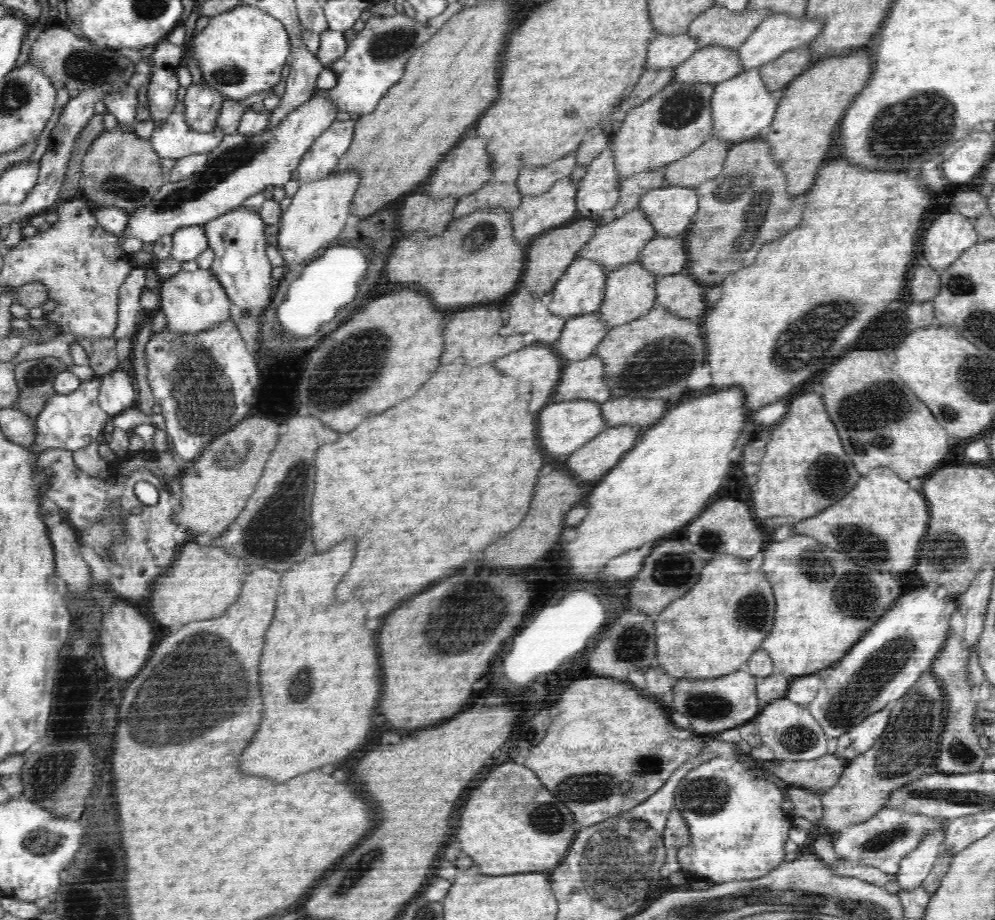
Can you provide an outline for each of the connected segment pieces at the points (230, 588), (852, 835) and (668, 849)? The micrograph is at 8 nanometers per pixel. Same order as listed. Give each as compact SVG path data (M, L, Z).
M193 540L184 543L170 572L156 580L156 588L149 597L156 598L150 602L150 616L164 626L172 626L204 620L204 616L220 616L220 612L226 612L226 608L238 600L244 578L252 572L252 564L230 554L216 545L202 545Z
M882 807L864 822L847 826L834 835L833 847L838 859L844 861L860 861L875 866L888 875L896 875L900 860L916 850L922 838L936 828L945 828L949 823L942 817L930 817L898 809Z
M676 808L672 809L668 813L663 834L665 861L661 866L662 878L668 878L680 870L680 863L677 862L677 850L688 845L690 839L687 824L685 824L683 817Z

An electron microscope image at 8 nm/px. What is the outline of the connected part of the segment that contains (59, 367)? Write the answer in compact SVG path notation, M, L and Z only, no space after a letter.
M53 357L17 364L14 379L18 385L19 398L12 408L36 419L48 400L56 395L55 378L60 372L66 371L66 368L60 359Z

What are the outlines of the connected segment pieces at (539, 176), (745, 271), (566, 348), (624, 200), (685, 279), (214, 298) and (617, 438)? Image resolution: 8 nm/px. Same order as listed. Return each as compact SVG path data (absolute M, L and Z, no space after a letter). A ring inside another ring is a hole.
M576 152L568 153L558 160L530 169L522 167L516 186L523 196L541 195L546 192L560 177L568 176L576 166Z
M844 156L820 167L817 175L816 182L806 190L808 202L802 222L784 238L764 243L754 264L726 275L721 284L722 298L701 318L708 343L705 362L712 370L711 386L719 389L739 385L744 388L745 408L760 410L764 404L783 399L782 396L800 382L806 382L818 370L832 366L872 318L876 320L864 330L862 348L876 348L876 352L880 352L878 314L900 296L906 286L906 274L910 274L908 266L918 242L914 238L920 234L916 228L920 228L922 214L926 206L930 206L930 192L906 172L860 168L850 164ZM890 210L896 220L882 218L882 214L888 214Z
M600 311L574 315L565 322L560 336L555 340L560 357L566 357L568 365L590 358L609 329L608 323L600 317Z
M663 166L652 171L632 173L622 179L619 186L620 196L618 202L613 206L615 218L632 212L633 209L638 209L641 198L649 190L662 187L666 168L667 166Z
M670 273L656 283L655 306L664 305L680 317L700 318L706 310L704 286L690 274Z
M199 268L194 272L180 271L164 279L159 288L162 296L162 312L166 316L166 328L172 330L176 336L193 336L198 332L208 331L216 324L224 323L231 318L231 308L234 304L228 298L226 290L215 273L210 268Z
M628 425L607 428L584 446L571 452L566 464L580 479L597 482L634 448L643 432L642 429Z

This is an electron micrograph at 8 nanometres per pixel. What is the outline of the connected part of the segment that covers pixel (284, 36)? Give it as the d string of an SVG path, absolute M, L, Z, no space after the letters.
M246 4L235 6L229 11L211 17L208 25L200 32L196 32L192 45L186 47L190 51L190 57L200 67L203 82L235 101L241 101L252 94L274 88L280 82L284 65L290 61L291 48L287 28L278 17Z

